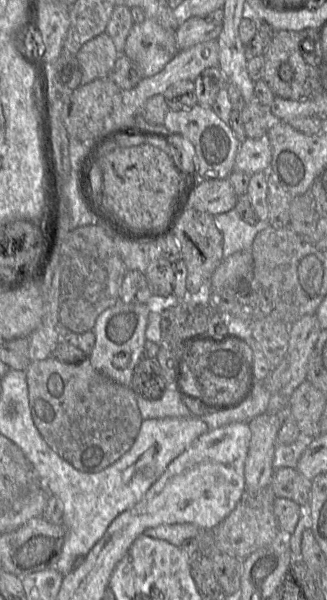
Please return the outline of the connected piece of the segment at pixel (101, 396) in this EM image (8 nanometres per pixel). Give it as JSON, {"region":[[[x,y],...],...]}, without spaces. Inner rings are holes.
{"region":[[[49,356],[48,358],[43,360],[32,361],[25,370],[25,373],[28,388],[29,407],[34,425],[38,429],[45,442],[50,446],[50,448],[52,448],[75,469],[84,473],[98,473],[115,463],[132,447],[139,433],[143,419],[137,405],[137,394],[131,387],[121,385],[111,378],[107,377],[106,375],[102,374],[101,372],[97,371],[91,365],[88,358],[86,358],[79,364],[70,364],[59,361],[53,356]]]}

